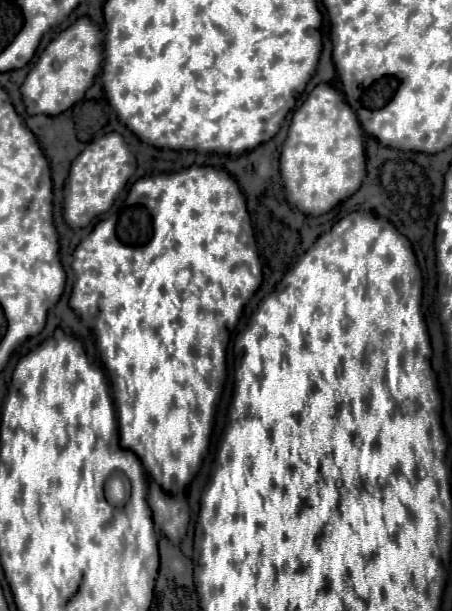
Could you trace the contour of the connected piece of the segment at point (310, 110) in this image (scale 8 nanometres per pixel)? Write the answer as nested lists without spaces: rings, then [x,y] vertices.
[[[317,84],[293,114],[281,152],[281,178],[287,200],[309,216],[329,212],[361,186],[365,178],[363,130],[337,84]]]

